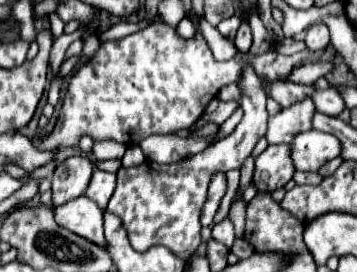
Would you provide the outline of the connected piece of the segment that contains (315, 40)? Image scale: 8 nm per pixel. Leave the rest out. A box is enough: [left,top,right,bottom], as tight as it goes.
[306,24,330,52]

